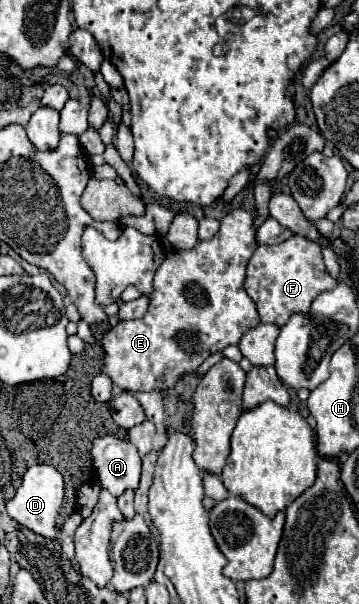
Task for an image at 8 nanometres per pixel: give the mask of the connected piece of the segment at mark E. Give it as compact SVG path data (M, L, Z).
M235 209L235 211L227 213L227 215L221 219L221 229L219 229L219 233L217 233L213 239L209 239L209 241L199 241L199 243L197 243L193 249L189 249L189 251L171 251L171 253L165 257L165 261L161 263L161 267L155 271L153 293L149 295L149 309L147 309L147 313L145 313L141 319L133 319L133 321L123 321L123 323L119 323L117 327L109 329L101 339L101 347L103 347L104 351L104 366L102 372L105 373L105 375L109 375L111 381L113 381L117 387L121 387L121 389L125 389L125 391L131 391L131 393L137 393L137 391L171 389L179 379L183 379L185 375L193 373L193 371L195 371L195 369L197 369L209 355L213 355L213 353L225 349L227 345L237 345L237 341L241 339L243 331L247 331L247 329L259 325L259 313L257 313L257 307L255 307L253 299L251 299L251 297L245 293L245 289L243 289L245 267L247 267L247 263L249 263L253 251L257 249L255 233L257 233L257 229L253 227L253 215L247 213L245 209Z

